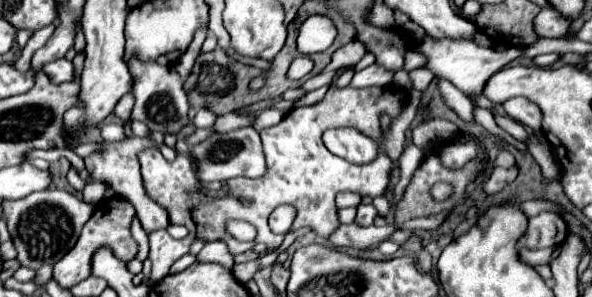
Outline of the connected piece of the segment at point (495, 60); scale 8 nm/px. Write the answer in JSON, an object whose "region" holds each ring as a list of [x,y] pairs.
{"region":[[[422,37],[418,41],[414,41],[414,49],[418,53],[424,53],[428,57],[428,65],[426,69],[430,69],[436,77],[444,77],[450,83],[454,83],[462,93],[466,95],[480,95],[484,89],[484,83],[490,79],[490,75],[494,75],[496,71],[500,71],[502,67],[508,67],[514,59],[518,59],[522,55],[520,47],[508,47],[502,51],[496,51],[492,47],[480,47],[472,41],[452,41],[452,39],[432,39],[432,37]]]}

